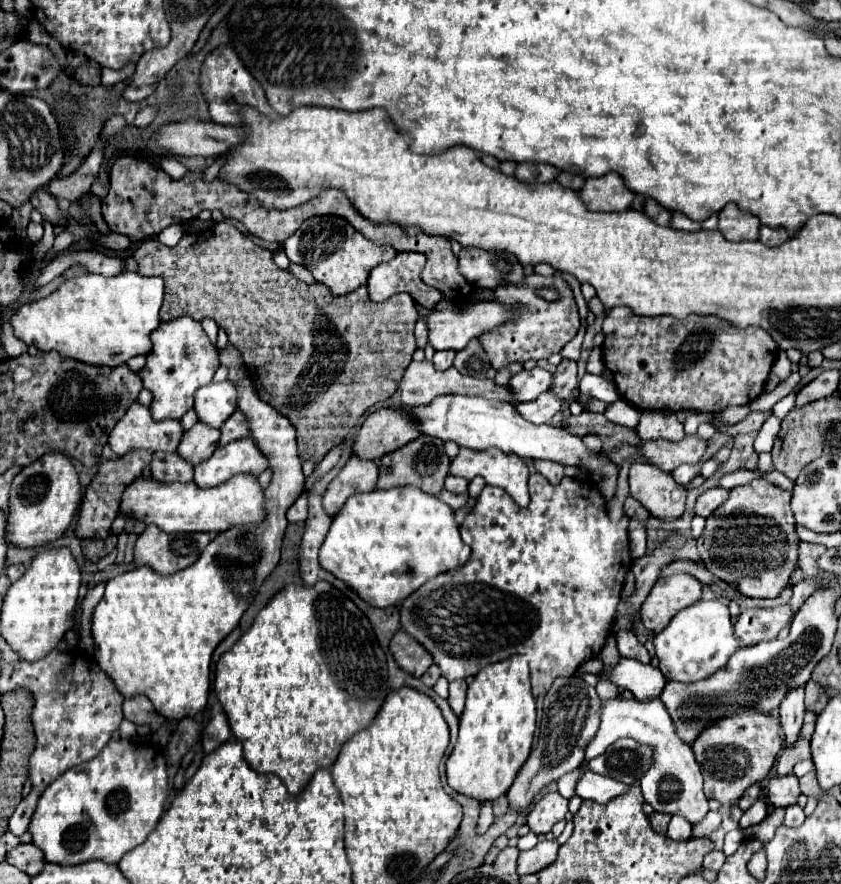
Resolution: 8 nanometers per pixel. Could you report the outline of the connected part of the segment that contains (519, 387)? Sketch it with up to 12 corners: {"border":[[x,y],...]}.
{"border":[[534,367],[510,379],[514,399],[534,401],[550,389],[552,373]]}

